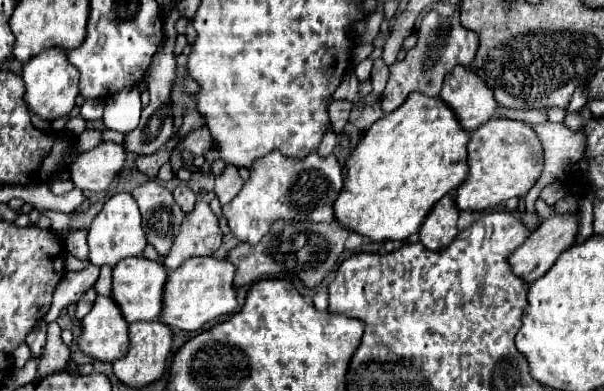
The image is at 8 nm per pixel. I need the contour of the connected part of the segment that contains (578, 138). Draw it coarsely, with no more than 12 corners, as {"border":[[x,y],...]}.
{"border":[[565,124],[533,126],[543,146],[543,172],[527,194],[565,178],[585,150],[585,134]]}

